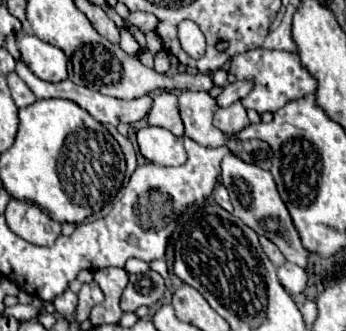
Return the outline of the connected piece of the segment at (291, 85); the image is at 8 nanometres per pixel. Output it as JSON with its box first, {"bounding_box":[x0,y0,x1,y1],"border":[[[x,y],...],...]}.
{"bounding_box":[230,48,316,112],"border":[[[256,48],[248,50],[244,54],[236,54],[230,62],[230,70],[236,74],[238,80],[250,80],[254,88],[250,94],[242,100],[244,108],[252,108],[256,112],[274,112],[282,108],[288,100],[302,98],[316,90],[316,78],[300,66],[300,56],[296,52],[286,50],[268,50],[268,48]]]}

